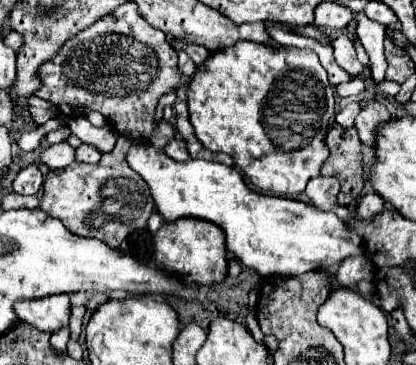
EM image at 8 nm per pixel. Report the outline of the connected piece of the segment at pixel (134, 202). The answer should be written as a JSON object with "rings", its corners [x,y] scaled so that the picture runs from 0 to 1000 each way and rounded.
{"rings":[[[291,370],[272,419],[248,425],[233,452],[171,447],[151,463],[123,468],[103,496],[103,540],[94,573],[118,595],[142,600],[171,638],[190,649],[228,649],[257,666],[267,682],[291,682],[296,660],[320,633],[353,616],[353,600],[373,573],[358,512],[300,447],[300,414],[310,397],[315,381]]]}

